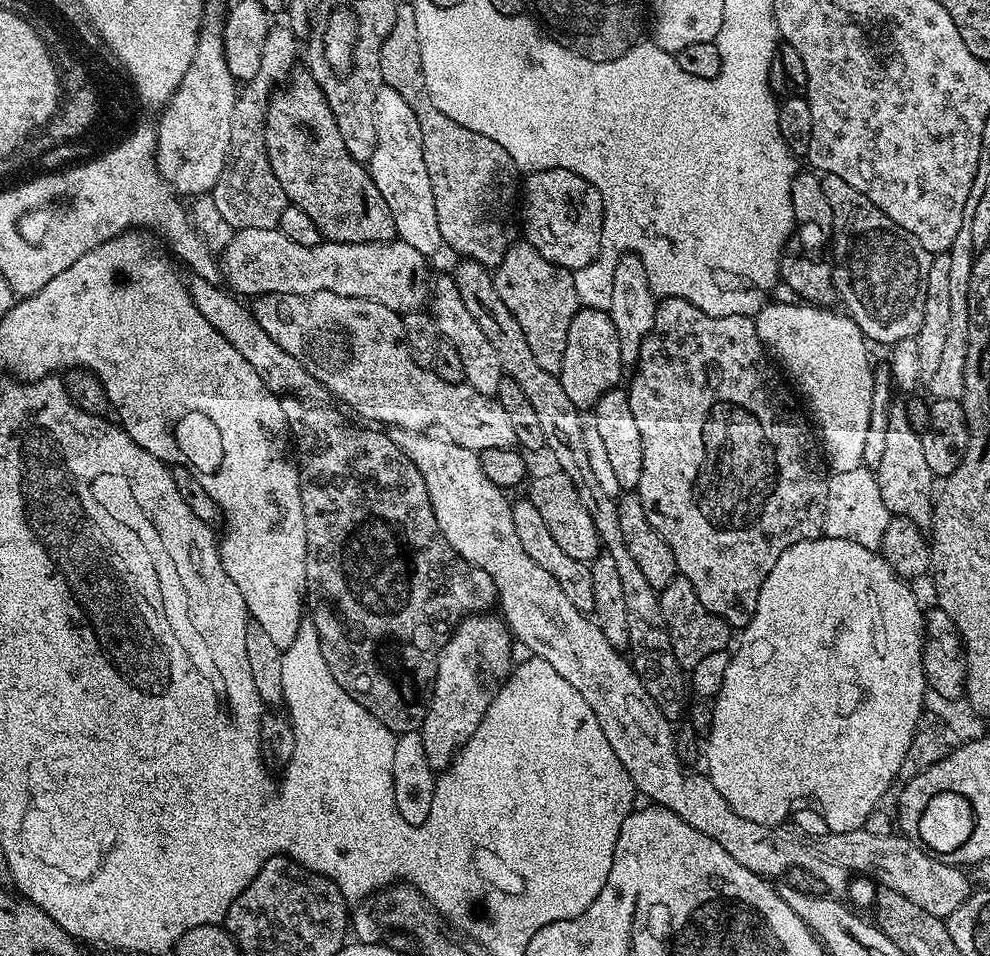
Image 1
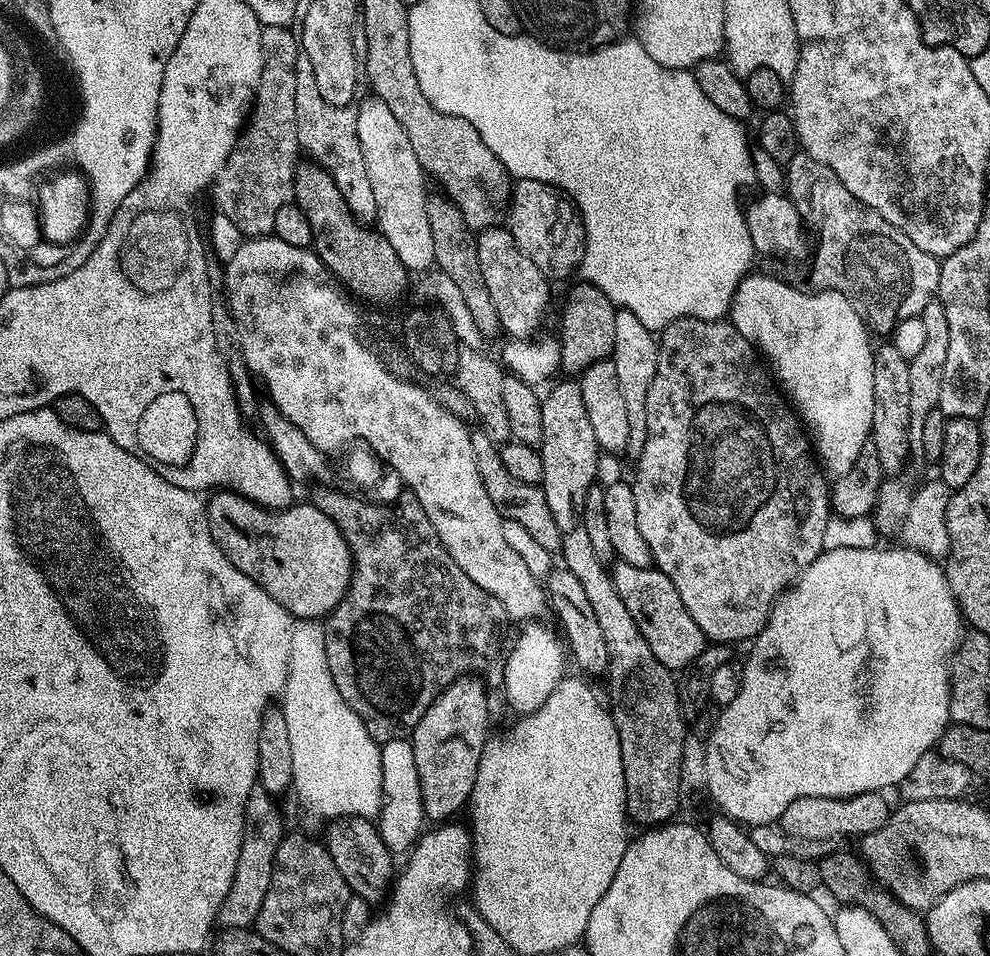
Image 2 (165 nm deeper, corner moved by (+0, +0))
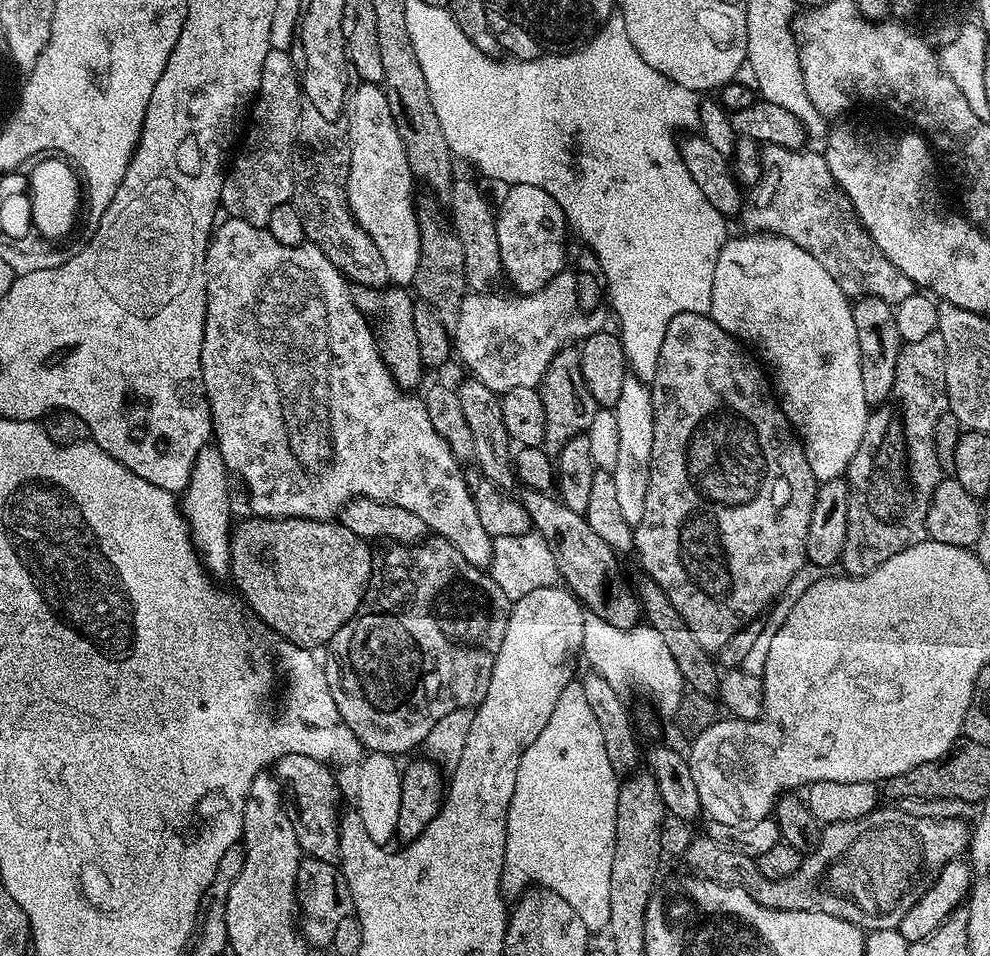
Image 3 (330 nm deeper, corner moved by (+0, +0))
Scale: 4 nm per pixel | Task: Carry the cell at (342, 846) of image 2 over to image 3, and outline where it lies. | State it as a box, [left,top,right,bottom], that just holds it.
[274,754,340,864]

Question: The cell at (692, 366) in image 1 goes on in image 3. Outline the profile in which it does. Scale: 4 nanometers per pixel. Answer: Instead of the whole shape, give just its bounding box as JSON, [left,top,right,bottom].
[634,312,818,654]

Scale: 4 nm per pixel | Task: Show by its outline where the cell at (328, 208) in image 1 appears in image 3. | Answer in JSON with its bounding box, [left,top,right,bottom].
[354,286,426,390]

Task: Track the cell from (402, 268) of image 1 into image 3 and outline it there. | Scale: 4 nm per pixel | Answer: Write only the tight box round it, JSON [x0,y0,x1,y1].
[454,270,610,394]

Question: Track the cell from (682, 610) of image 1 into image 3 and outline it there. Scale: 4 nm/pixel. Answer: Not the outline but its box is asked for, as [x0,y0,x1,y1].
[522,488,642,628]

